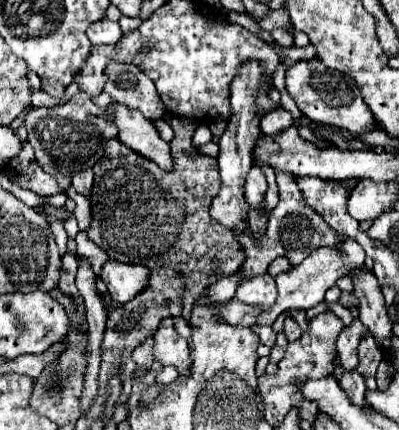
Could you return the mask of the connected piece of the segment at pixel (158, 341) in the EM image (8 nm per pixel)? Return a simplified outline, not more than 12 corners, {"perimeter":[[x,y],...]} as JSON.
{"perimeter":[[172,317],[162,319],[152,349],[160,365],[172,365],[190,377],[186,339],[174,329]]}

